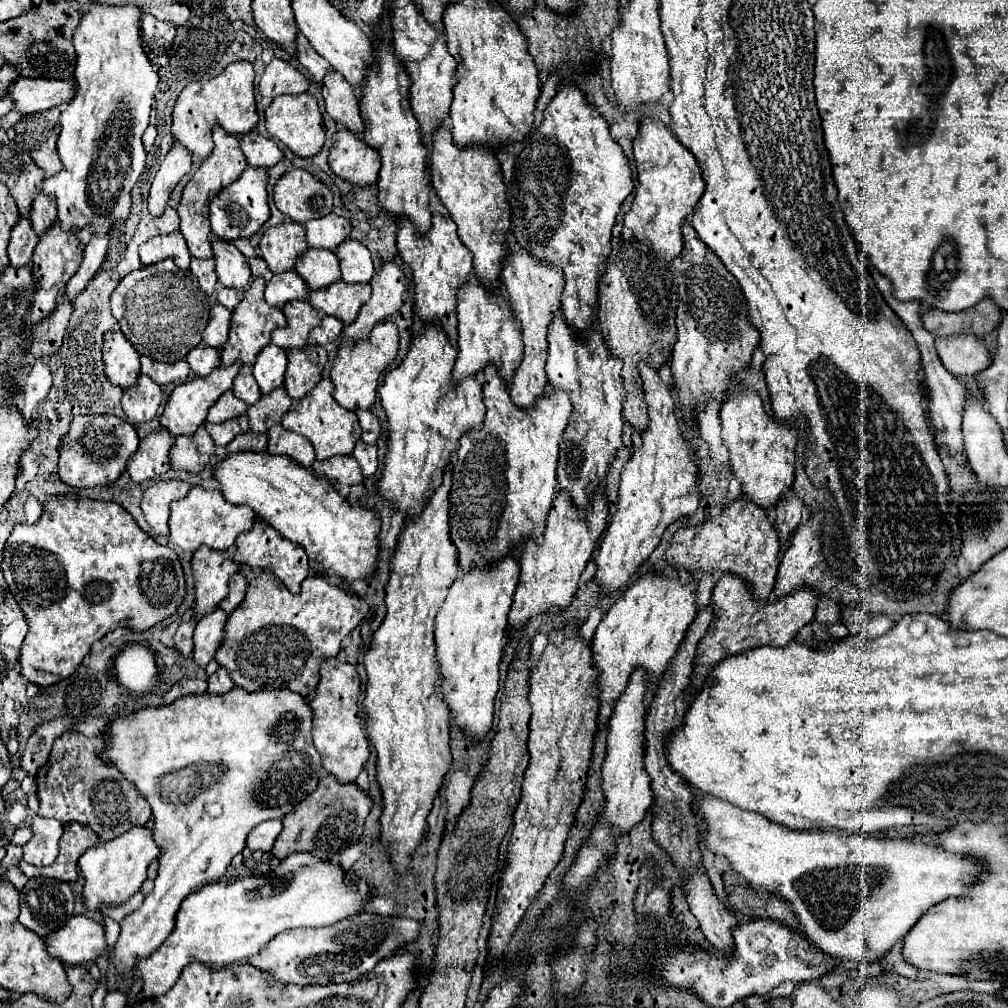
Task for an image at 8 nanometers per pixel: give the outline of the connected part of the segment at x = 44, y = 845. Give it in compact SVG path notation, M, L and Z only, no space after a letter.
M36 793L27 796L27 808L31 813L34 838L24 846L24 860L38 868L50 866L58 856L58 840L62 836L62 824L58 820L38 816L39 799Z

